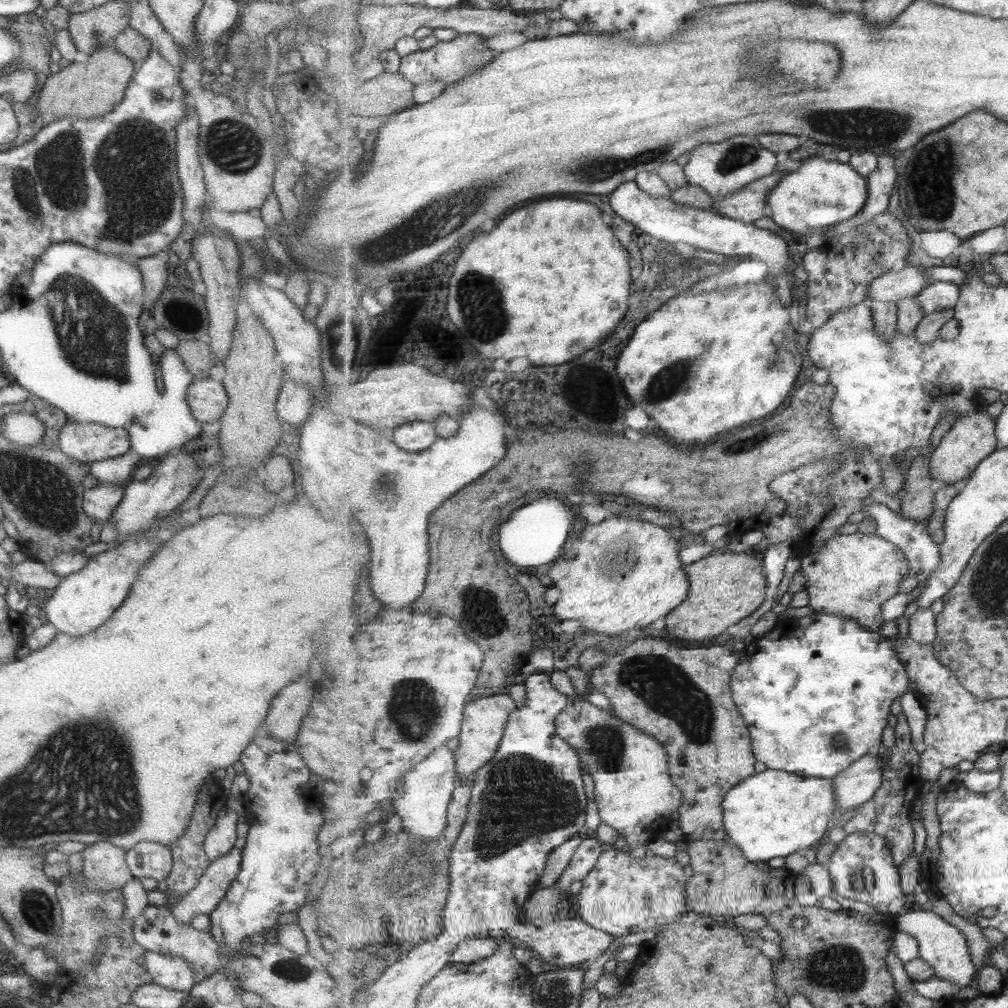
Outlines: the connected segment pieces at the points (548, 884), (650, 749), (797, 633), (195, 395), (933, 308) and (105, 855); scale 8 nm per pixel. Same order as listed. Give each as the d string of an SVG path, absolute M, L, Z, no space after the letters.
M574 836L568 843L552 851L552 854L549 855L545 872L540 878L540 882L536 884L537 889L551 888L556 884L561 876L564 875L569 863L572 862L573 855L576 853L577 848L580 847L581 842L583 842L583 839Z
M577 699L575 704L565 708L557 717L556 731L564 740L577 750L581 758L581 768L585 775L590 775L595 782L595 802L598 806L602 823L615 828L619 836L627 841L630 849L648 846L650 842L664 837L666 828L671 824L673 812L679 812L684 803L684 792L675 784L670 775L669 754L660 741L631 724L616 717L612 708L605 712L593 706L587 700Z
M814 612L798 619L781 618L771 632L763 638L753 639L740 654L740 663L732 677L732 690L737 707L745 718L752 736L752 748L757 761L765 764L769 769L784 770L799 776L833 780L857 760L878 754L878 748L884 746L883 732L888 728L891 708L897 698L908 693L909 680L906 663L897 654L892 638L881 635L877 631L871 631L849 617Z
M209 377L194 380L184 396L190 413L201 422L217 421L225 410L228 398L221 381Z
M937 281L925 287L916 296L916 301L924 310L924 314L929 316L929 314L935 314L935 312L955 308L959 294L961 294L961 290L958 284Z
M107 841L91 843L81 850L82 883L89 890L121 890L132 879L125 864L125 849Z

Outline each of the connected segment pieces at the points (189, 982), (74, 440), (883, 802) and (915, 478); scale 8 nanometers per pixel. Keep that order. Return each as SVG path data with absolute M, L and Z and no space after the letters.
M145 951L140 957L153 983L179 992L188 992L194 985L194 970L180 956Z
M69 422L59 434L59 448L65 456L87 465L125 454L130 449L130 442L123 428Z
M900 712L896 728L897 743L895 748L888 749L886 752L887 760L879 760L882 762L882 769L884 770L884 783L881 788L877 791L877 794L869 800L868 803L861 805L857 810L853 819L843 828L848 834L853 833L875 833L884 836L889 843L888 847L891 847L895 864L898 867L903 866L908 861L908 858L915 852L915 828L911 824L912 808L915 806L915 800L921 797L921 788L923 788L924 779L920 773L920 761L922 754L919 754L915 748L913 748L912 730L909 725L907 715Z
M929 441L928 445L919 447L917 455L909 468L905 493L901 500L901 517L916 521L928 520L936 509L936 493L940 484L931 478L932 455L937 446Z

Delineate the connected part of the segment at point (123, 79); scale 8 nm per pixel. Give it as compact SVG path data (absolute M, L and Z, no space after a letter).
M113 45L102 46L89 54L86 62L71 62L66 68L50 74L39 91L34 108L43 117L50 112L53 119L62 116L83 119L103 116L121 102L135 66L137 64L117 52Z

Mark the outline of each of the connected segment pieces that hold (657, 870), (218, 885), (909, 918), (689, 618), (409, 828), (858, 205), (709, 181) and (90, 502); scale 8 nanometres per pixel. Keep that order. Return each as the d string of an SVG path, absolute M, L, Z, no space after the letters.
M607 847L595 868L582 880L580 916L593 928L617 938L675 924L689 911L689 879L675 857L648 854L642 859L633 858L627 851Z
M233 847L227 854L210 860L207 868L192 888L181 899L174 901L170 913L179 924L191 925L196 914L209 914L223 898L228 884L237 876L241 849Z
M914 906L892 916L896 932L906 932L916 939L919 946L919 957L935 969L937 977L952 982L961 990L965 990L977 978L979 968L973 964L969 946L967 946L967 938L959 928L946 922L927 907Z
M718 549L711 556L684 566L691 583L688 599L666 618L663 634L692 641L726 638L726 628L747 619L767 600L769 581L763 574L763 562L740 550Z
M446 747L437 749L432 756L419 763L400 784L390 801L402 820L402 831L421 836L426 842L440 840L448 828L448 808L459 781L455 753Z
M811 157L803 161L796 171L790 172L773 189L767 199L771 218L782 228L797 236L819 241L829 227L859 216L869 199L868 179L857 172L852 164L837 160L826 161Z
M737 135L722 143L707 143L695 147L691 150L684 169L690 184L701 185L711 196L721 198L729 196L732 192L739 192L756 180L775 173L775 153L760 143L758 135Z
M97 484L95 488L85 489L82 495L83 512L93 521L104 523L112 517L112 511L123 496L123 486Z

